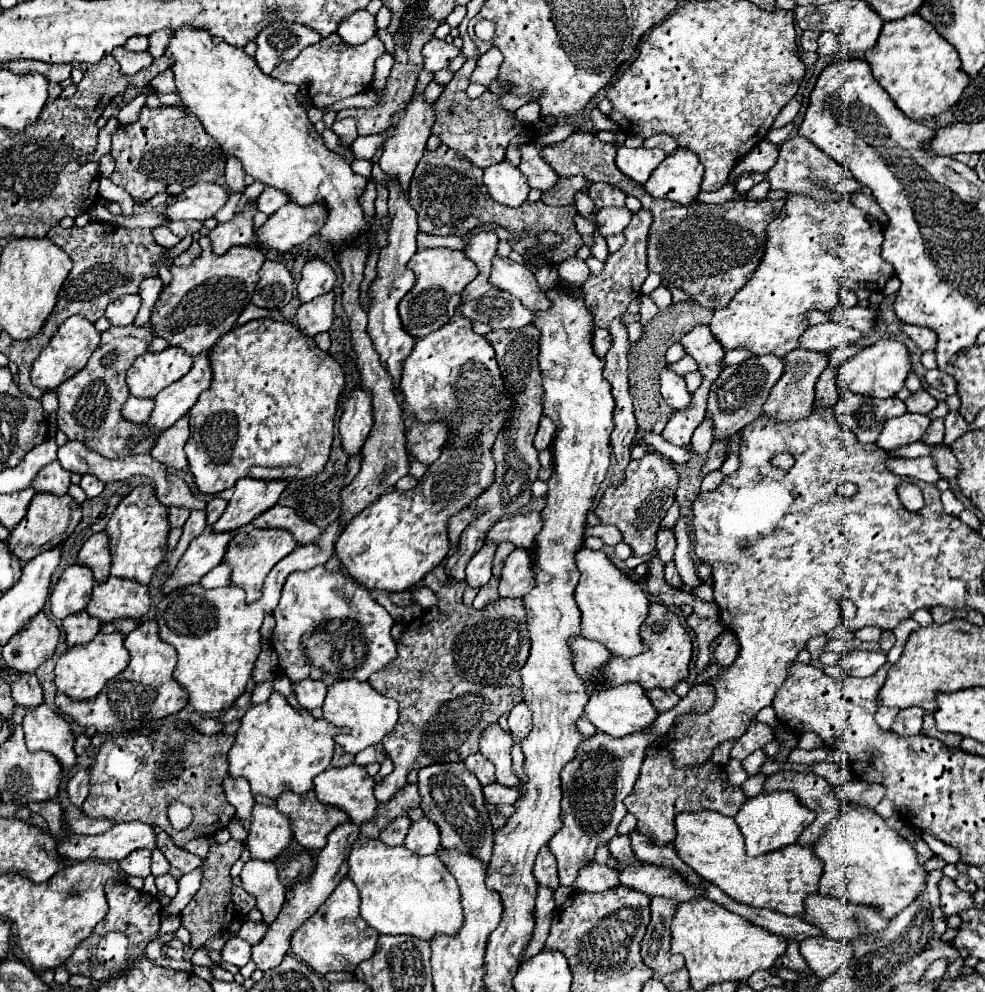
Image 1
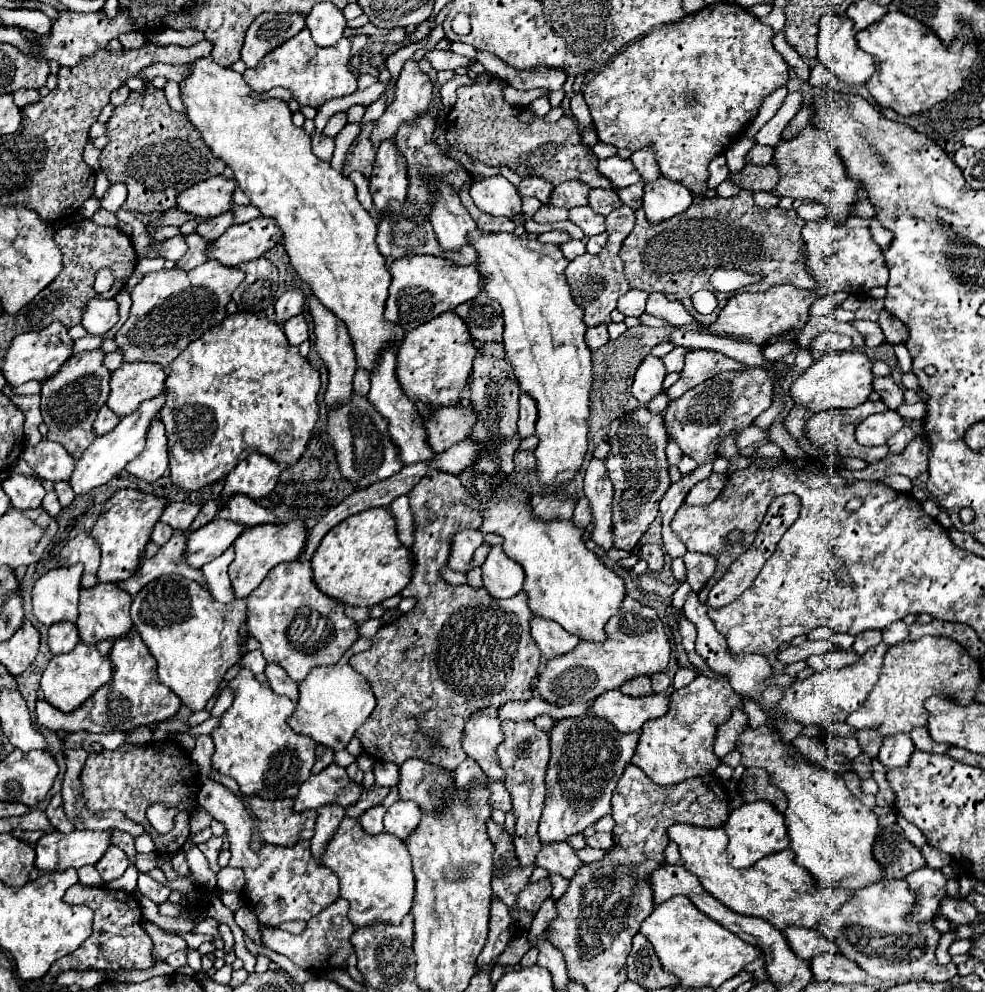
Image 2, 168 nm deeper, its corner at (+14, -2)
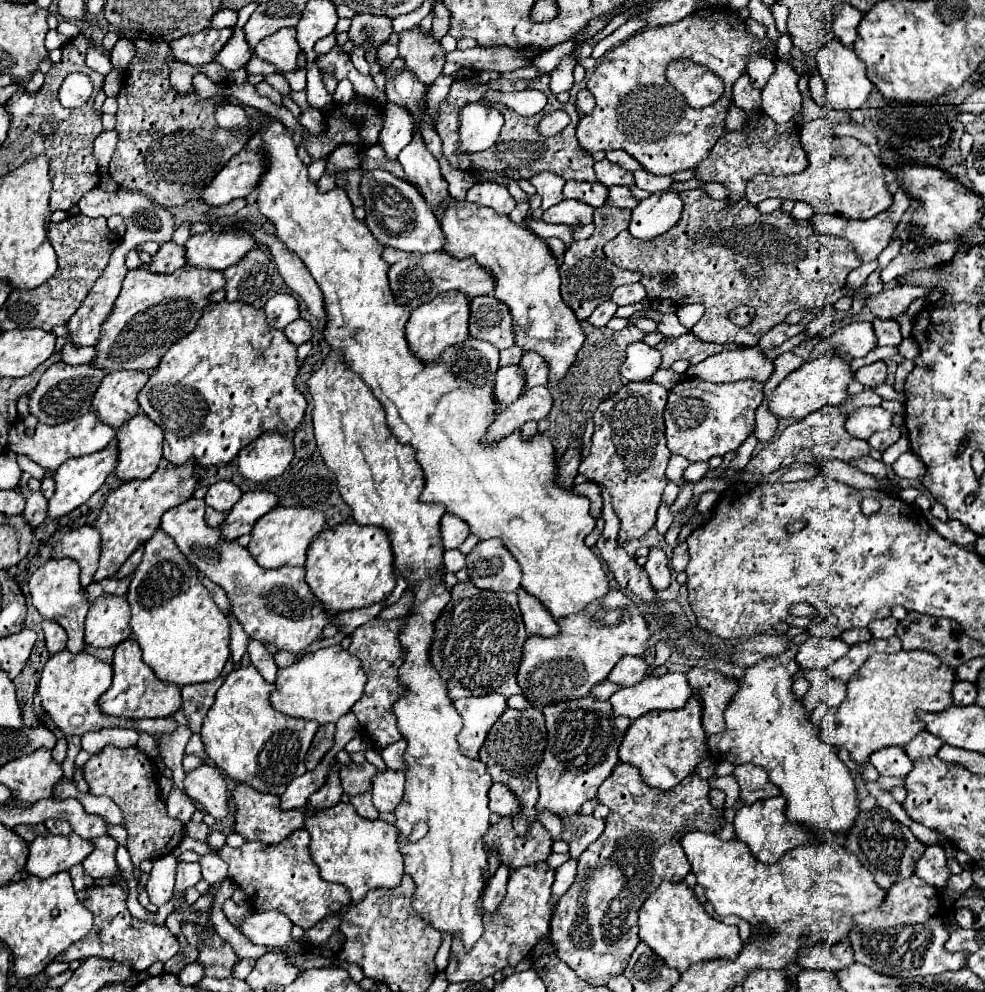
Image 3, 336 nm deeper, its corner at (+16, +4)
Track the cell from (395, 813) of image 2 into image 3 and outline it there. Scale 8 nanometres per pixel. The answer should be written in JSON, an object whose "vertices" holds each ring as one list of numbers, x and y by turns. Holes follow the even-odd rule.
{"vertices":[[384,770,372,778,372,802,378,812,394,812,404,796,404,772]]}

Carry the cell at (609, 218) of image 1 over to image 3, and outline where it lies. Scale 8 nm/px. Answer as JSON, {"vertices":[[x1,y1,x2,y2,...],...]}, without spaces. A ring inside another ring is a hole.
{"vertices":[[562,200,560,204,544,210,542,220,546,224,590,224,592,222,592,212,594,208,584,204,584,202,576,202,576,200]]}

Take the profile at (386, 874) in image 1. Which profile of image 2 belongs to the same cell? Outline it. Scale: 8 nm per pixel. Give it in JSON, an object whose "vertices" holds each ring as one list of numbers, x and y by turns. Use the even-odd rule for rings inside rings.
{"vertices":[[344,816,322,862,338,876,340,896,350,902,348,918,356,928,368,928,374,926,374,922,400,924,402,918,410,914,416,882,412,874,412,856,402,840,386,832,378,836,366,834,358,820]]}

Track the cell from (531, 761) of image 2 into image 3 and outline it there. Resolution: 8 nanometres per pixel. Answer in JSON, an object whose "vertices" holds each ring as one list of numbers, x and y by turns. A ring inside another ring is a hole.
{"vertices":[[528,706,526,710,512,710,506,708,504,714,496,720,496,726,492,726,492,732,488,732,488,738,484,740,484,748,480,748,480,762,488,766,488,772,492,776,492,782,506,784,522,802,522,810,514,816,514,828,520,836,528,832,528,824,536,820,536,802,538,802,538,784,536,784,536,770,542,762,542,754,546,748,546,726,544,726,544,714]]}

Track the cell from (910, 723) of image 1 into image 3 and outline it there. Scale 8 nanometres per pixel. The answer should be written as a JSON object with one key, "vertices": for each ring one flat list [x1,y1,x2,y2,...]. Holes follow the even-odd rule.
{"vertices":[[892,746,872,754,870,764,878,770,880,776,898,776,904,778,912,770,912,760,904,754,904,748]]}

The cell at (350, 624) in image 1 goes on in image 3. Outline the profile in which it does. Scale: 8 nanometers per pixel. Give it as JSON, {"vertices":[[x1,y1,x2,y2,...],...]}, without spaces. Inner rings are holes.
{"vertices":[[190,498,168,510,162,516,160,526,176,542,188,562,192,562,214,584,224,588,244,632,262,644,274,644,278,650,288,652,302,652,316,642,322,628,328,624,328,618,322,602,310,592,304,580,304,568,282,566,266,570,258,566,244,546,236,540,222,538,220,530,214,530,204,522,204,508,204,500]]}

